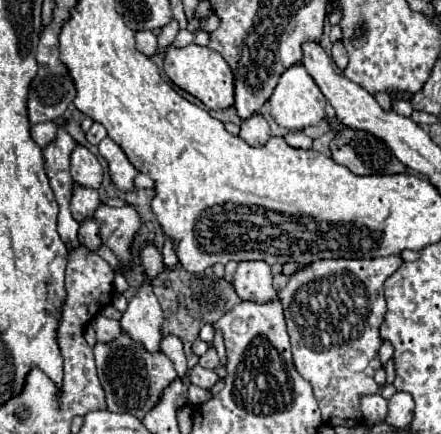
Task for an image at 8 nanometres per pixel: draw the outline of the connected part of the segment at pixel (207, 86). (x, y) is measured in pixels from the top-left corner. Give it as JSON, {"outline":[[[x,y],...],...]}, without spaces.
{"outline":[[[173,43],[167,45],[163,71],[177,87],[181,87],[189,95],[197,97],[207,109],[227,109],[233,105],[235,89],[233,89],[231,69],[225,63],[225,59],[209,47],[201,47],[195,43],[189,43],[187,47],[175,47]]]}

